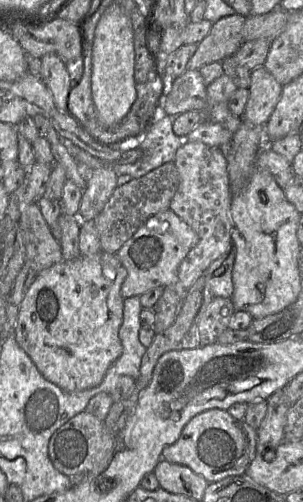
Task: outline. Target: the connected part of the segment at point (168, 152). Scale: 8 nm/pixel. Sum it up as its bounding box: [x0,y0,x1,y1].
[111,105,188,178]

